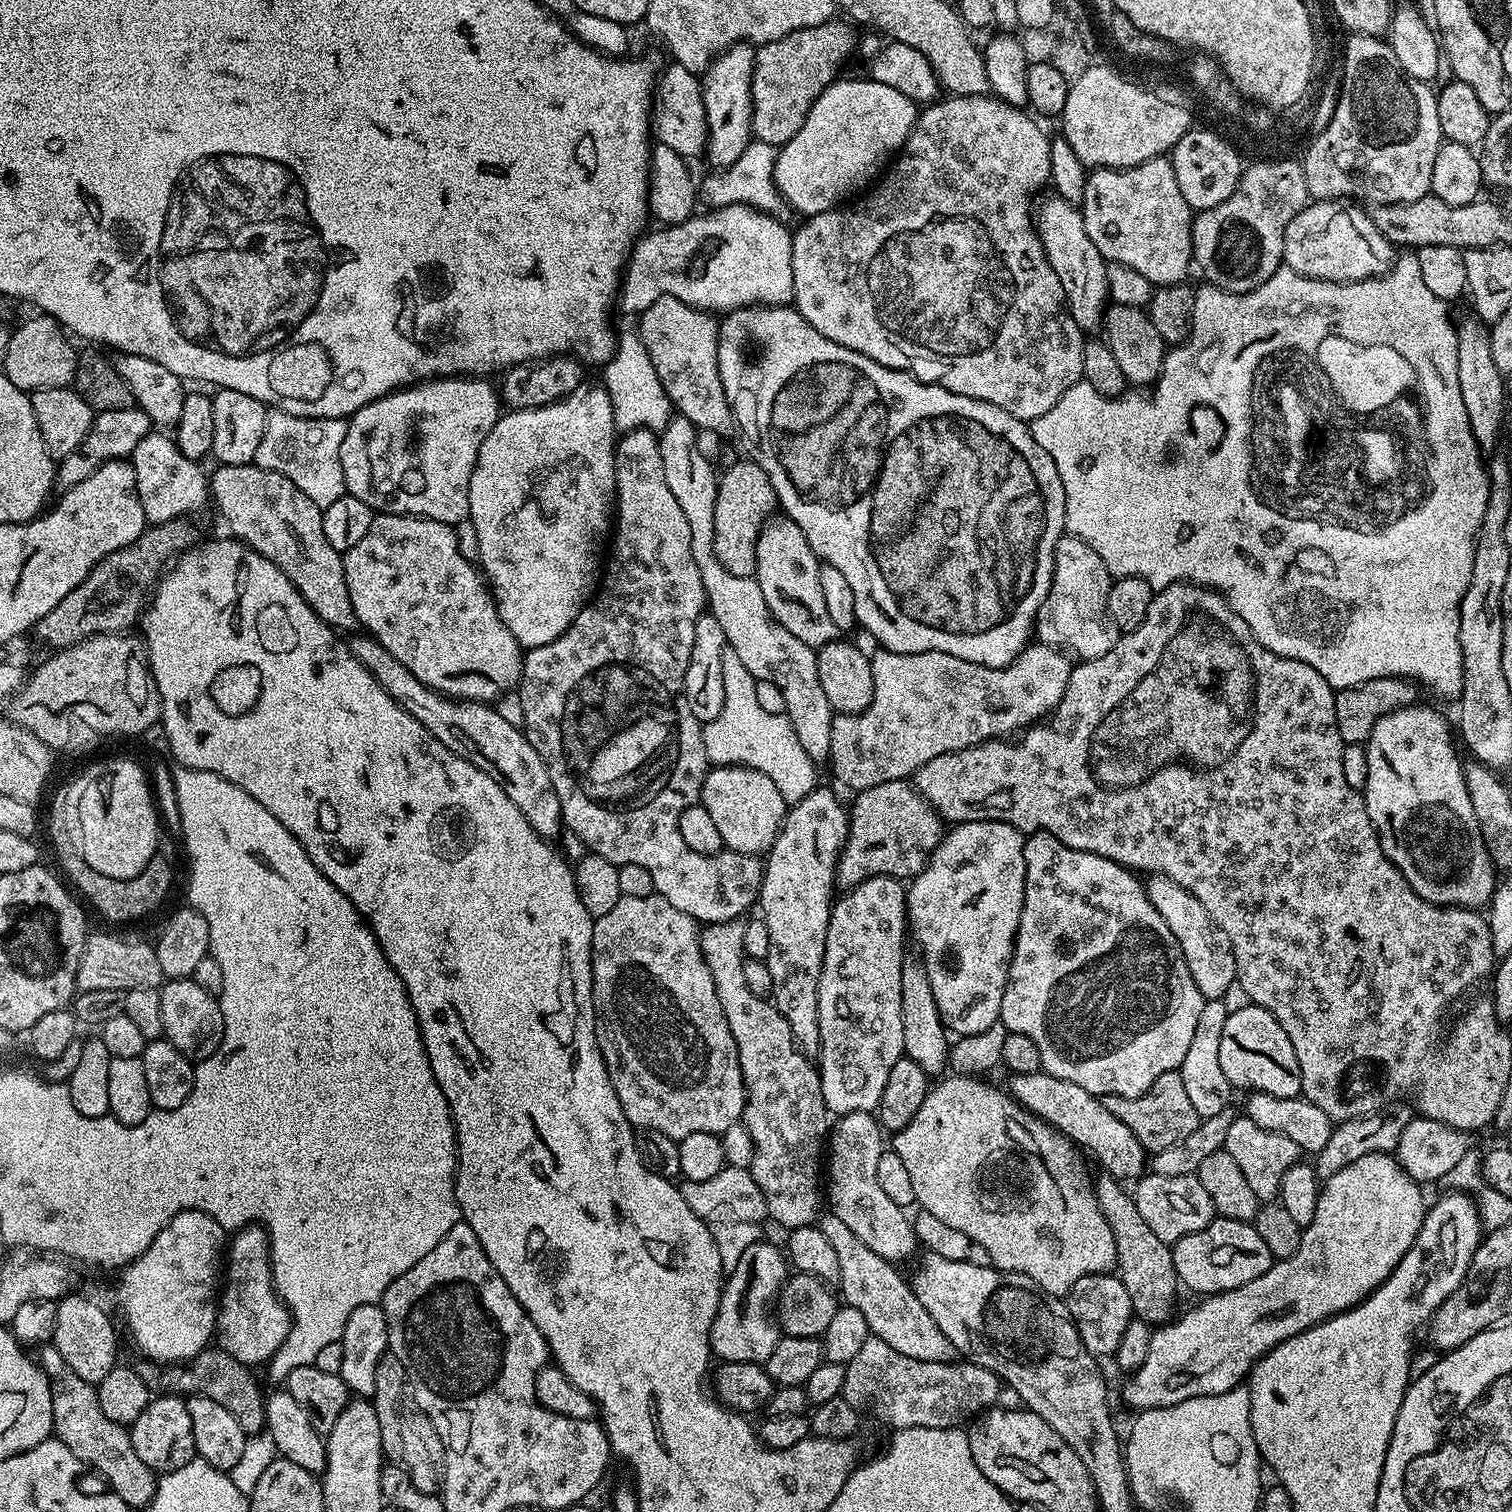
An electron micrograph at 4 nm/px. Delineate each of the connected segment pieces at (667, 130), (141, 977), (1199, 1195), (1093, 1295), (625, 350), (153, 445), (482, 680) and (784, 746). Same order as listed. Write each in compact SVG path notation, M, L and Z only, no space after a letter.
M675 62L669 63L669 68L665 72L661 71L658 76L658 91L654 96L654 132L658 137L659 143L670 146L682 157L705 155L708 146L708 123L706 122L706 110L704 109L704 93L701 81L697 73L686 70L686 66Z
M93 931L89 935L80 955L80 968L76 972L76 987L80 992L114 990L123 994L131 988L160 988L165 980L162 966L158 966L158 954L151 943L131 944L108 932Z
M1145 1174L1135 1181L1134 1199L1138 1213L1143 1221L1154 1230L1157 1238L1162 1242L1177 1244L1186 1234L1194 1234L1202 1230L1216 1216L1214 1202L1210 1202L1210 1194L1206 1194L1206 1186L1197 1176L1183 1176L1182 1178L1166 1178L1155 1174Z
M1103 1272L1078 1278L1078 1282L1074 1282L1074 1286L1066 1294L1066 1303L1088 1353L1097 1358L1115 1354L1126 1326L1134 1318L1130 1294L1126 1292L1119 1275Z
M635 331L621 335L616 342L616 353L603 365L602 387L610 394L610 406L614 410L614 422L621 433L635 428L663 430L674 415L672 400L667 396L654 362Z
M160 430L148 433L134 448L130 457L134 478L138 486L138 498L142 502L144 519L149 525L191 517L204 503L210 500L210 484L206 472L195 460L186 458L178 450L175 439Z
M393 512L376 514L373 515L370 522L370 530L366 530L366 535L358 541L358 546L343 553L343 557L346 590L350 602L354 606L357 625L367 635L374 637L379 644L386 646L386 650L390 650L390 654L394 654L394 658L398 658L398 662L402 666L406 666L406 670L410 670L410 674L414 674L418 678L418 682L422 682L436 692L441 692L444 696L452 697L453 700L471 700L473 702L496 702L505 693L511 693L519 685L524 666L524 652L514 638L514 634L510 634L506 622L502 622L485 577L478 571L477 565L473 561L467 560L462 554L462 550L458 550L458 538L453 525L443 524L437 520L425 520L423 516L395 516Z
M724 647L722 714L702 728L708 762L712 766L739 764L742 768L753 768L766 774L766 778L778 786L778 794L782 794L785 805L791 806L802 802L806 794L818 787L818 765L809 758L806 750L802 750L802 742L798 742L798 734L794 734L794 726L790 726L787 716L762 710L758 703L756 682L750 670L746 670L746 665L738 659L738 653L733 648Z

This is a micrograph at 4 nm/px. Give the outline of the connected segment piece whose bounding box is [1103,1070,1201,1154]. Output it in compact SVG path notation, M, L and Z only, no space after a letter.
M1179 1070L1163 1072L1140 1096L1106 1096L1103 1102L1106 1110L1118 1118L1118 1122L1124 1122L1134 1132L1134 1138L1142 1142L1148 1154L1166 1150L1166 1146L1174 1146L1174 1142L1182 1142L1182 1138L1198 1130L1201 1122L1198 1110L1194 1110L1190 1102Z

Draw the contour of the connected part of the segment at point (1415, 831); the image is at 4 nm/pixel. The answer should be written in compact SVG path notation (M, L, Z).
M1423 702L1378 718L1366 741L1368 773L1362 795L1384 856L1390 858L1392 865L1426 903L1480 910L1492 899L1498 883L1498 869L1486 850L1478 818L1474 818L1474 806L1470 806L1470 794L1464 781L1465 765L1460 764L1455 743L1447 718L1438 709L1427 708Z

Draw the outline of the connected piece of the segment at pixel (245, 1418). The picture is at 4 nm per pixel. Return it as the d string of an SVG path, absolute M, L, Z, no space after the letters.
M209 1346L192 1360L181 1363L179 1366L169 1367L167 1370L161 1370L155 1363L144 1362L144 1365L139 1365L138 1371L140 1377L147 1382L149 1389L157 1393L195 1394L214 1398L218 1406L226 1406L226 1410L234 1414L238 1426L242 1426L242 1430L249 1438L256 1438L259 1432L265 1431L264 1402L266 1398L262 1392L260 1394L260 1388L252 1378L253 1369L247 1364L238 1362L238 1358L230 1358L230 1354L226 1354L219 1346Z

